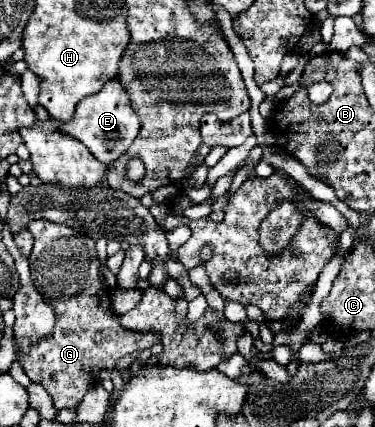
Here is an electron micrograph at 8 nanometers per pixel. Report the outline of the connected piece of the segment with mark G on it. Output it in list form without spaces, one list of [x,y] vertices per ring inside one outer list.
[[[33,219],[27,229],[35,237],[29,257],[31,277],[35,279],[35,289],[55,313],[55,329],[49,337],[33,343],[31,351],[17,357],[17,361],[33,383],[45,387],[55,409],[75,409],[85,391],[99,381],[101,369],[113,369],[121,357],[153,347],[161,341],[161,335],[121,327],[119,315],[113,313],[109,291],[101,287],[101,263],[91,237],[47,219]]]

